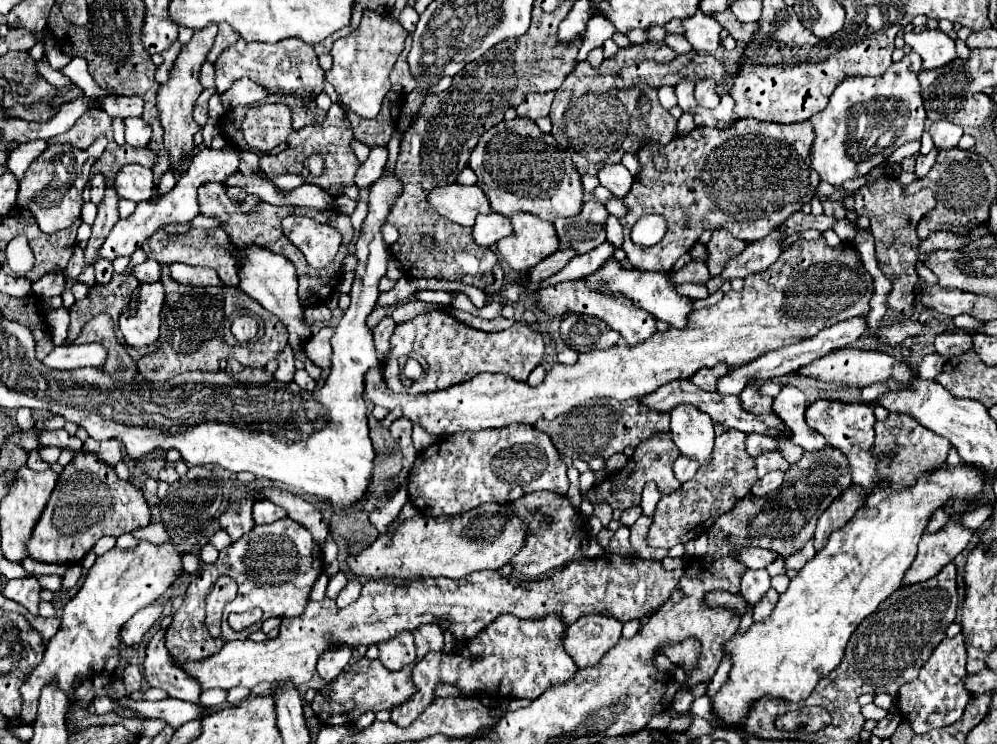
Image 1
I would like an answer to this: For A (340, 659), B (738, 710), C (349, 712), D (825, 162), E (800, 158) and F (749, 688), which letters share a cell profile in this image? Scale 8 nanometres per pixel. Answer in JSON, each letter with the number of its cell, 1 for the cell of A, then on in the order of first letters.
{"A":1,"B":2,"C":3,"D":4,"E":5,"F":2}

